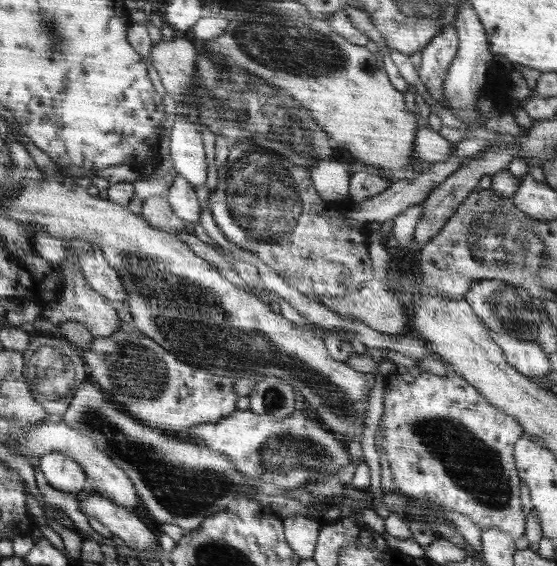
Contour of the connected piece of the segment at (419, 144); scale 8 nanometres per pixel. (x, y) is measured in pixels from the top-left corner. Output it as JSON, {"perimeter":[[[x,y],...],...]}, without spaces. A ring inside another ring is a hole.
{"perimeter":[[[430,127],[418,130],[418,134],[414,136],[414,161],[418,165],[430,165],[438,162],[446,162],[450,158],[453,143],[446,141],[440,133],[434,131]]]}

